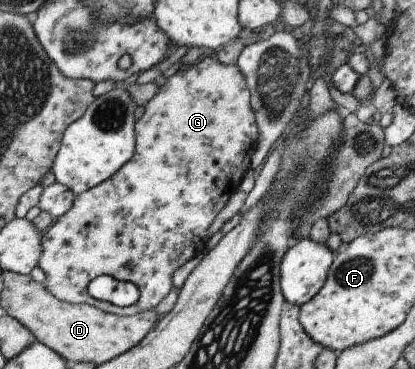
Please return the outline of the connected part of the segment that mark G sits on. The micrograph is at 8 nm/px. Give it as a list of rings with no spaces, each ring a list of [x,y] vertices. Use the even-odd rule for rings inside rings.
[[[205,56],[187,66],[181,66],[166,82],[158,87],[156,93],[143,106],[141,117],[134,122],[134,149],[127,162],[124,162],[108,179],[101,181],[89,190],[84,190],[75,195],[73,204],[67,212],[57,217],[53,225],[48,226],[48,231],[42,234],[42,253],[37,266],[43,271],[45,281],[43,285],[61,301],[77,304],[88,304],[99,310],[116,315],[134,315],[135,313],[153,309],[159,301],[172,289],[171,275],[173,271],[187,260],[193,258],[197,252],[203,252],[207,240],[207,228],[217,213],[225,206],[227,199],[238,190],[238,184],[244,172],[250,165],[250,158],[256,149],[258,130],[252,106],[250,105],[250,92],[246,85],[244,74],[233,65],[219,62],[215,57]],[[101,275],[109,275],[115,280],[129,281],[138,288],[138,300],[126,307],[118,307],[100,300],[95,300],[87,294],[86,286]]]

